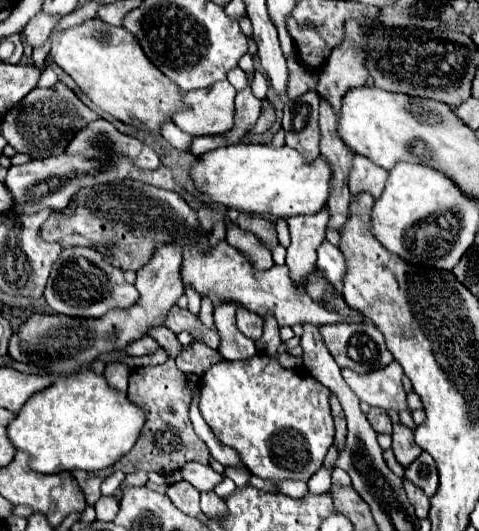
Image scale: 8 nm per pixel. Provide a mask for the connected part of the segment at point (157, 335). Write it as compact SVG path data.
M159 326L159 328L155 328L155 330L151 330L149 332L159 344L161 344L161 348L167 352L167 356L169 358L177 358L179 354L181 354L181 350L183 350L183 346L179 344L179 340L177 340L177 334L175 332L171 332L169 328L165 328L165 326Z

